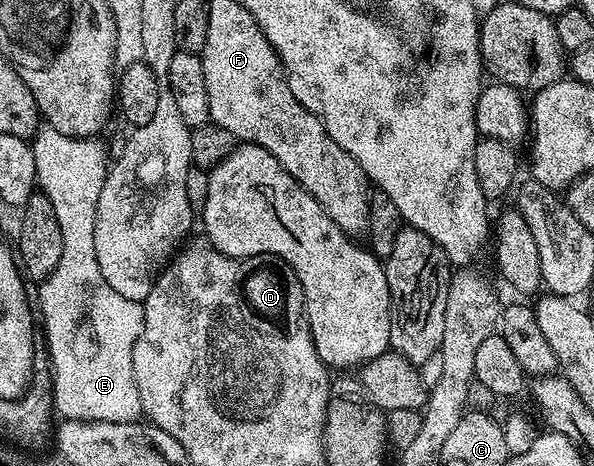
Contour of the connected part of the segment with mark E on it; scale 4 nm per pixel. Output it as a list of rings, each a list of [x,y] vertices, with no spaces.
[[[43,125],[35,132],[30,140],[33,149],[33,157],[35,158],[35,178],[37,180],[38,190],[45,196],[49,197],[49,201],[53,205],[53,213],[57,213],[57,225],[61,225],[61,261],[57,265],[57,269],[49,275],[47,280],[38,284],[39,303],[37,299],[37,311],[41,316],[41,331],[47,336],[47,354],[51,357],[51,382],[53,384],[53,407],[56,412],[60,411],[63,419],[80,419],[81,421],[113,421],[114,423],[134,423],[143,415],[141,409],[141,401],[137,393],[137,381],[133,377],[133,349],[137,345],[137,337],[141,337],[141,329],[143,328],[143,305],[139,301],[126,300],[121,297],[105,281],[104,274],[98,268],[97,252],[94,249],[94,226],[97,225],[97,203],[101,194],[102,186],[105,185],[109,158],[106,146],[102,142],[98,143],[98,138],[90,139],[74,139],[65,133],[61,133],[57,129]]]

